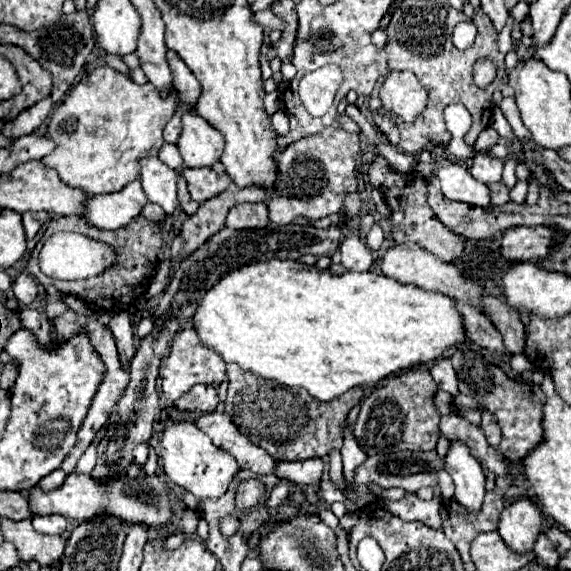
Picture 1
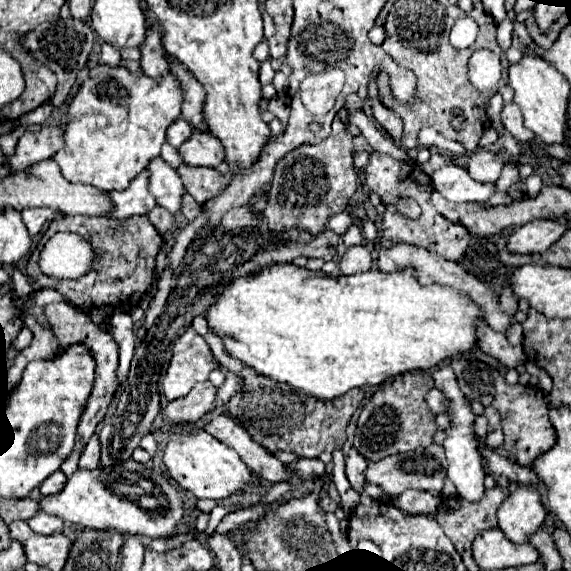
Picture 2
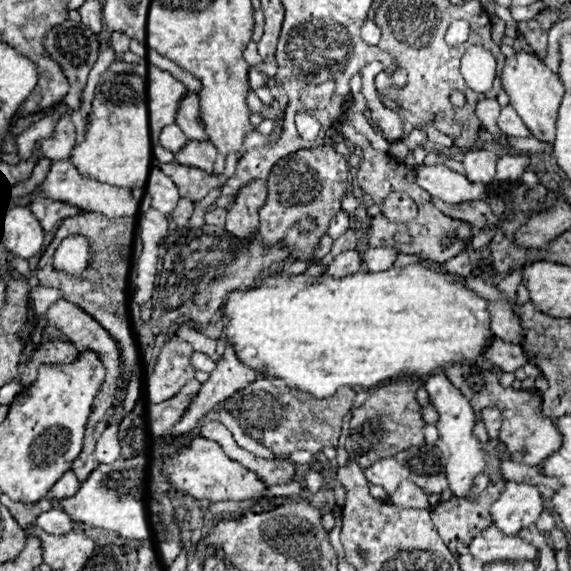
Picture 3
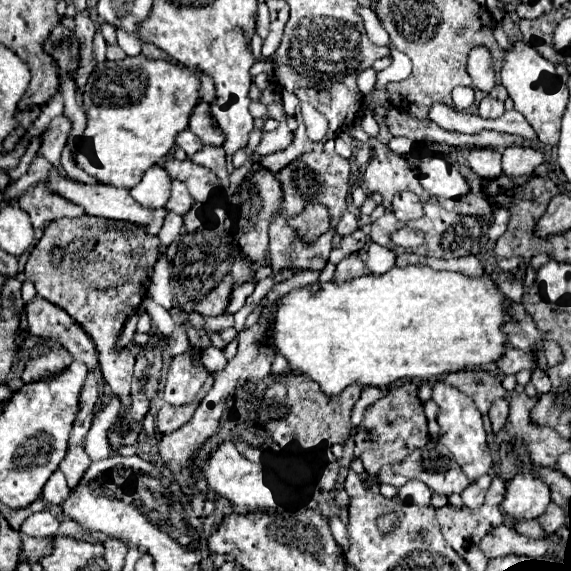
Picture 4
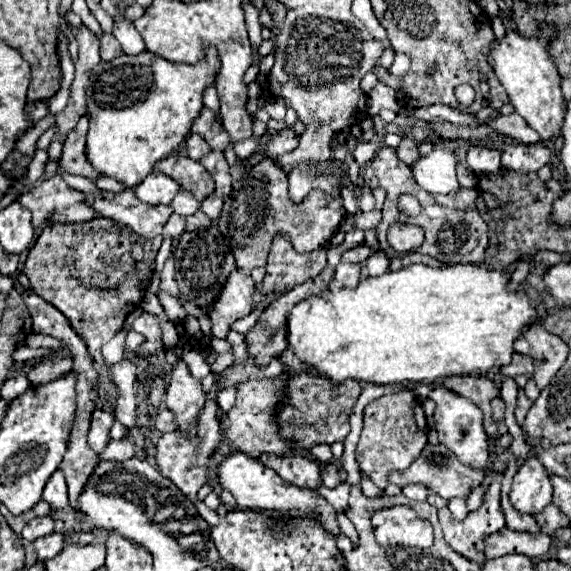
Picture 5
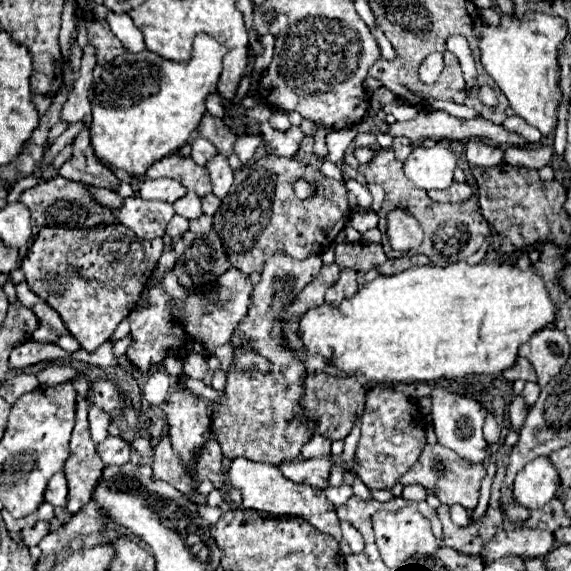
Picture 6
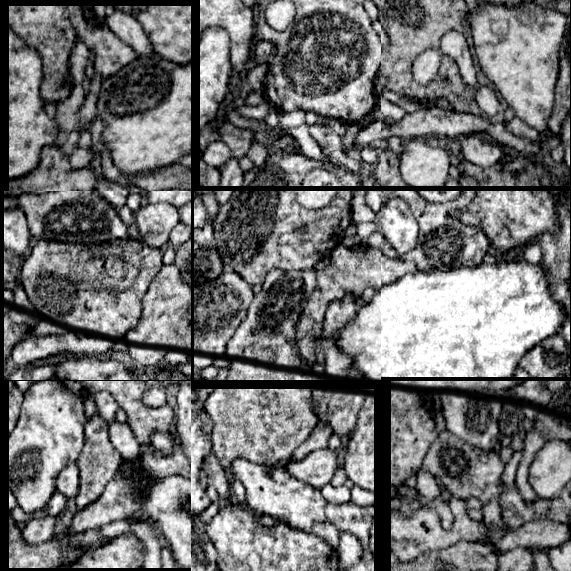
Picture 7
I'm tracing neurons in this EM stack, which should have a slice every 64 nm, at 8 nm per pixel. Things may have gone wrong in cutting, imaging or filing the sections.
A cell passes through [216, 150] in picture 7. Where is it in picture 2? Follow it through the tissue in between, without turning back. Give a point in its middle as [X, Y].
[177, 135]

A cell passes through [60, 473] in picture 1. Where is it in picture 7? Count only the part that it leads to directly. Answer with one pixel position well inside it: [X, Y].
[68, 481]

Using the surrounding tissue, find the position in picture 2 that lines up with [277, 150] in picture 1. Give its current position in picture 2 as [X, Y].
[277, 150]

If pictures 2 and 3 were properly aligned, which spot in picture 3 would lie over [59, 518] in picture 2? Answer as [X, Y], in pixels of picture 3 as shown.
[71, 517]

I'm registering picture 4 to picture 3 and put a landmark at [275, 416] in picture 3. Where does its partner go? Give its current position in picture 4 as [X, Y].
[286, 415]

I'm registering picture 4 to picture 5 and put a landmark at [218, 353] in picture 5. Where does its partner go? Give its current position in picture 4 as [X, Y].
[218, 353]

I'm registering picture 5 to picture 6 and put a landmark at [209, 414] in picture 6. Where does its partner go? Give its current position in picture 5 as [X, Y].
[209, 414]

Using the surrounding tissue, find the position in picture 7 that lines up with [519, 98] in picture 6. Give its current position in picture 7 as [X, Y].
[517, 98]

